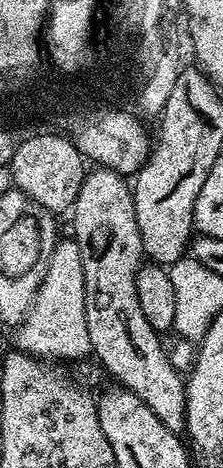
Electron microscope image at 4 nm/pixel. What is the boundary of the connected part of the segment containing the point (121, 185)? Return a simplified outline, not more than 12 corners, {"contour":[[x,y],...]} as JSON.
{"contour":[[88,171],[71,207],[92,357],[169,430],[186,379],[143,316],[133,191]]}

